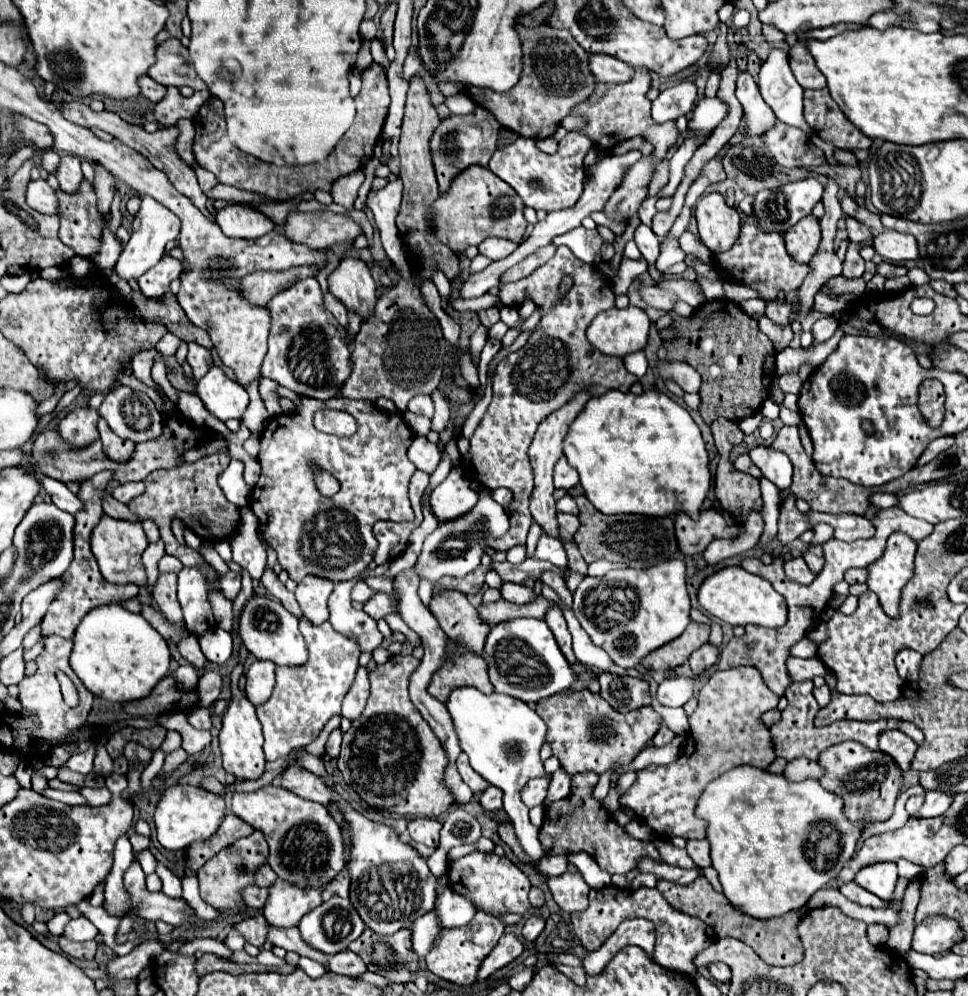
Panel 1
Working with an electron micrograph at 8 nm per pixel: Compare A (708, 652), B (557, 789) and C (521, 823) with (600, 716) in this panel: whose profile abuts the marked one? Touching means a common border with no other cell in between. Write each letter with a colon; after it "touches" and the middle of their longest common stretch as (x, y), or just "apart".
A: apart
B: touches (565, 770)
C: touches (544, 721)

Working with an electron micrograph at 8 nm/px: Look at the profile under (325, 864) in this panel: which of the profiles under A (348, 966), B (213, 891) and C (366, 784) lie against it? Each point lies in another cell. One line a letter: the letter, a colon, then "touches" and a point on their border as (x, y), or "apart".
A: apart
B: touches (266, 841)
C: apart

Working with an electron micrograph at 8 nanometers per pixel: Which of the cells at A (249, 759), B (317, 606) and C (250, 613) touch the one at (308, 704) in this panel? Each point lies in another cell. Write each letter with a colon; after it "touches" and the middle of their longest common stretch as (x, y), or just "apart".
A: touches (262, 734)
B: touches (312, 622)
C: touches (307, 649)

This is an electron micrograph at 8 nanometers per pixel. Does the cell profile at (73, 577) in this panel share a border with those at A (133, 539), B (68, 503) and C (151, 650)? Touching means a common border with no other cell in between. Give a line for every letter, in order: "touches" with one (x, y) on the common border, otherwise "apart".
A: touches (98, 564)
B: touches (82, 501)
C: touches (91, 610)

